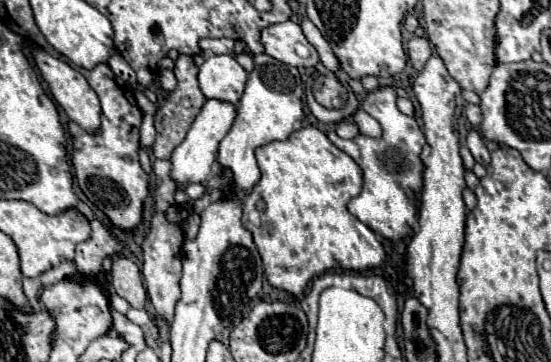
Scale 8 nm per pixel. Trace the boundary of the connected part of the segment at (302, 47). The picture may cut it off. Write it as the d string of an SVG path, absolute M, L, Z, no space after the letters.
M295 21L275 23L261 29L259 41L267 55L287 65L315 67L319 61L315 47L313 45L309 47L309 41L303 35L301 25Z

